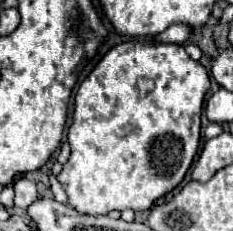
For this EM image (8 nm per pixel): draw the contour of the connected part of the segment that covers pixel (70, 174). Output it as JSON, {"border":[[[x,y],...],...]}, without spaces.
{"border":[[[126,41],[116,47],[112,47],[100,63],[92,69],[92,73],[82,81],[78,93],[76,93],[76,113],[72,117],[72,125],[68,129],[68,143],[70,143],[70,159],[64,163],[58,181],[64,187],[68,195],[68,205],[78,209],[80,213],[86,215],[106,215],[112,209],[124,211],[124,209],[134,209],[134,211],[146,211],[152,207],[152,203],[158,197],[164,197],[168,191],[172,191],[186,175],[188,167],[192,165],[192,159],[198,151],[200,143],[200,113],[202,113],[202,103],[204,97],[210,89],[210,75],[208,71],[200,65],[200,61],[194,61],[182,45],[166,45],[166,43],[148,43],[148,41]]]}

